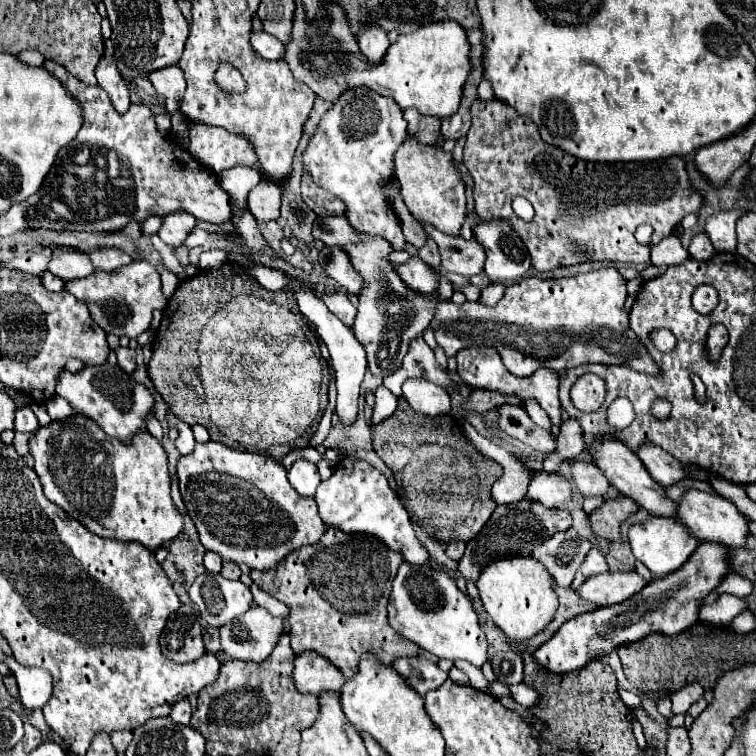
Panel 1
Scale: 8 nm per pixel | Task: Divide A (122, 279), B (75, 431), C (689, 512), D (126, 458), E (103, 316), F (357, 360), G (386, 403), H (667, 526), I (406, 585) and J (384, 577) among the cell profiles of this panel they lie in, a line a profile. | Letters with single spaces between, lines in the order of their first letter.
A E
B D
C
F
G
H
I
J

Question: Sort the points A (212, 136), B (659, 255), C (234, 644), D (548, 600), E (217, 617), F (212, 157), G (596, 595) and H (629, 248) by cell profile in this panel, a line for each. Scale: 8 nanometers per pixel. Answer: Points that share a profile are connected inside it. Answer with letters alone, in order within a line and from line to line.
A F
B
C
D
E
G
H

